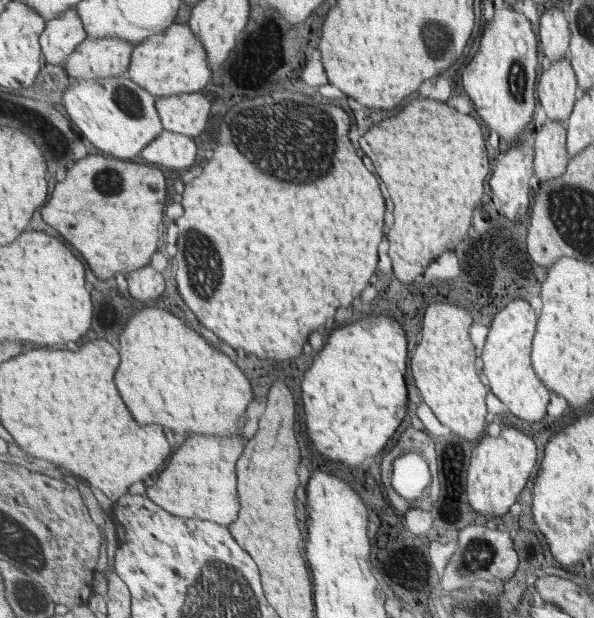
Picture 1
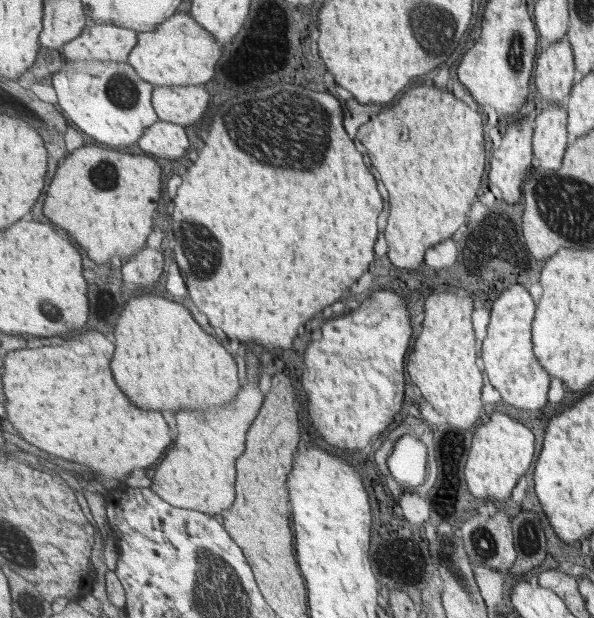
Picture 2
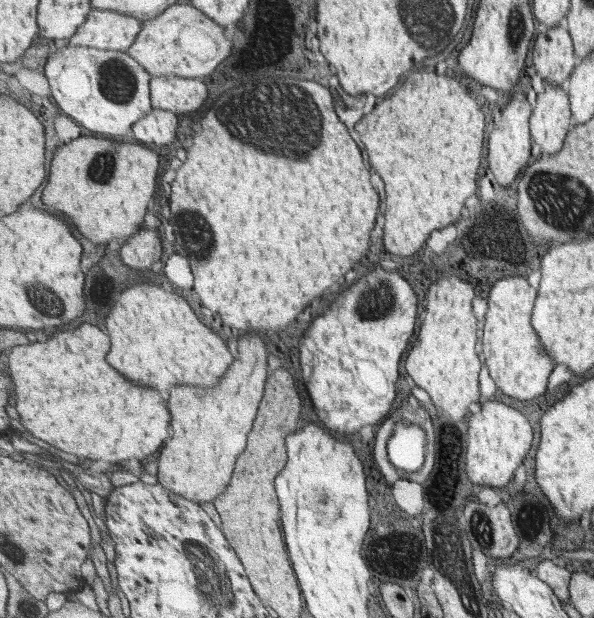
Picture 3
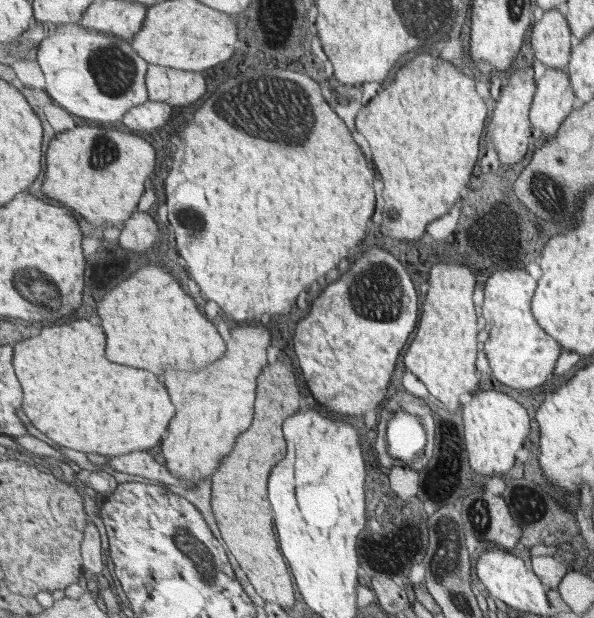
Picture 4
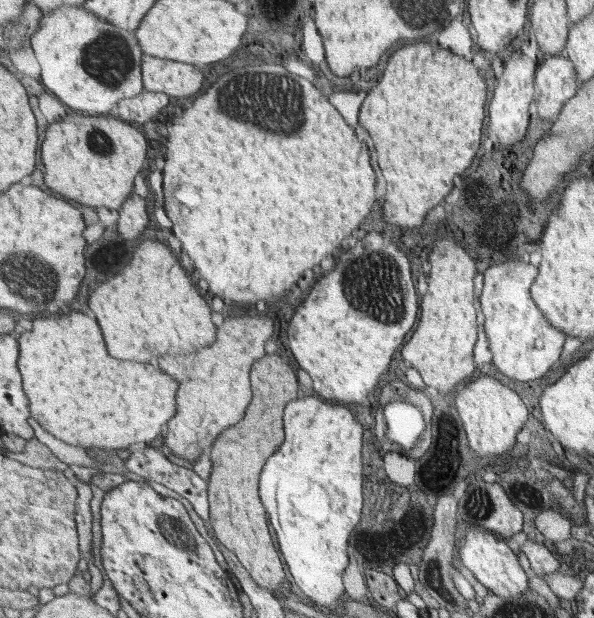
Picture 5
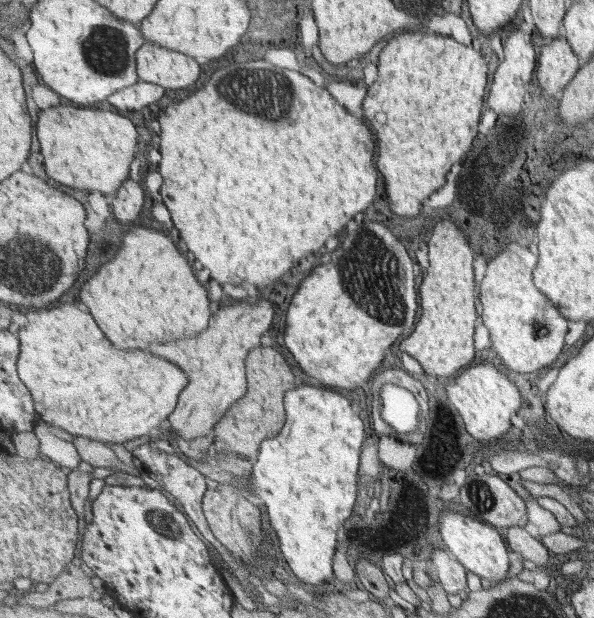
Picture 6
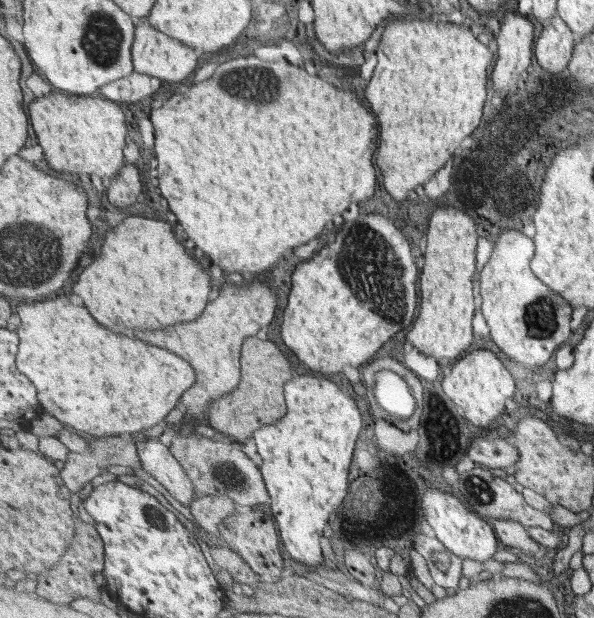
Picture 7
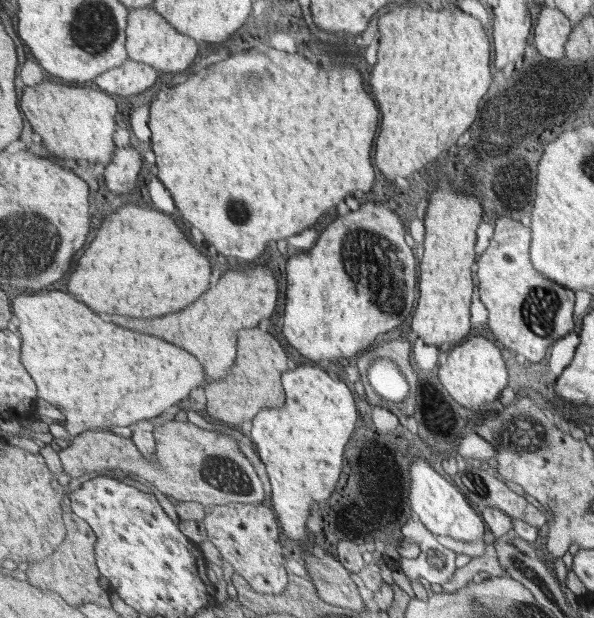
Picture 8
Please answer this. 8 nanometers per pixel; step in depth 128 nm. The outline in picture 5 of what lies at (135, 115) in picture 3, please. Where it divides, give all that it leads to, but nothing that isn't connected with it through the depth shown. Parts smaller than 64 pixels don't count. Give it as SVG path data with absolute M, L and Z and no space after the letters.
M62 6L41 17L39 29L29 38L41 66L41 85L46 92L59 97L71 110L91 116L109 115L113 106L125 98L139 96L144 91L142 66L144 52L135 31L121 29L95 16L84 6Z

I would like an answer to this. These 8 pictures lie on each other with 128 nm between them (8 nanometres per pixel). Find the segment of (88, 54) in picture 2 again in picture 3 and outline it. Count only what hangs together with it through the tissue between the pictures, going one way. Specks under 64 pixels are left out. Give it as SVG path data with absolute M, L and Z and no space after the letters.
M93 7L87 22L68 40L68 44L126 52L136 42L143 27L135 16Z

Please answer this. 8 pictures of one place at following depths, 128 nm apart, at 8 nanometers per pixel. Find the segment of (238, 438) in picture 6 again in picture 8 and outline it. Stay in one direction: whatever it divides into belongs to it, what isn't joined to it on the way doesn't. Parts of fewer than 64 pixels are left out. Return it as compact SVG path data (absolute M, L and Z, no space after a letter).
M258 327L244 328L238 334L239 355L235 367L231 369L233 374L221 381L204 384L209 415L233 428L239 428L245 421L253 422L263 409L285 405L286 391L281 376L290 370L289 358L275 336Z

